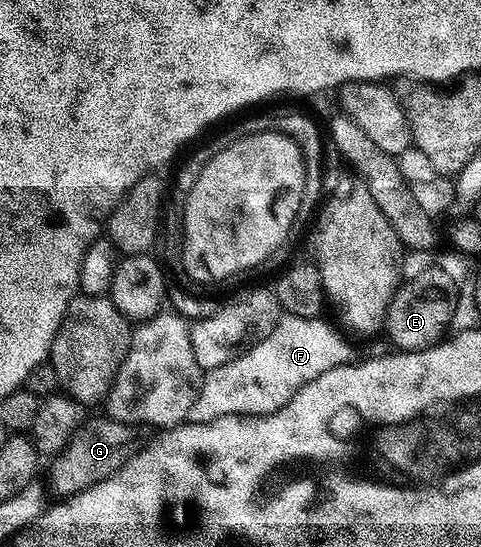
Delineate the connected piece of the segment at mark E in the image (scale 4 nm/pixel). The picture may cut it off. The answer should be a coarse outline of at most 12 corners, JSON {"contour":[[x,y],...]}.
{"contour":[[426,269],[399,286],[384,332],[425,351],[449,328],[456,283]]}

